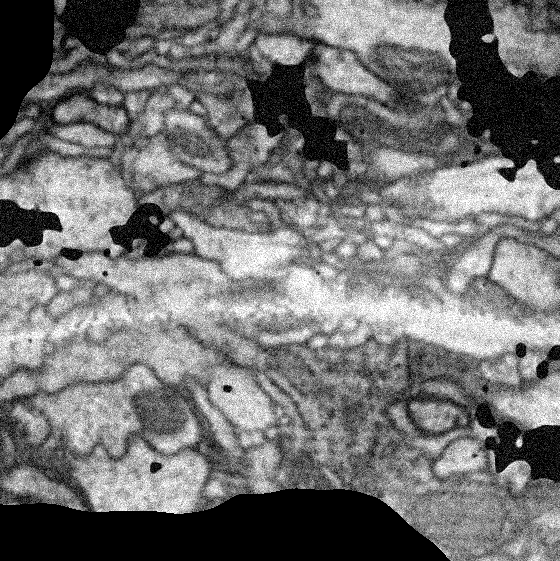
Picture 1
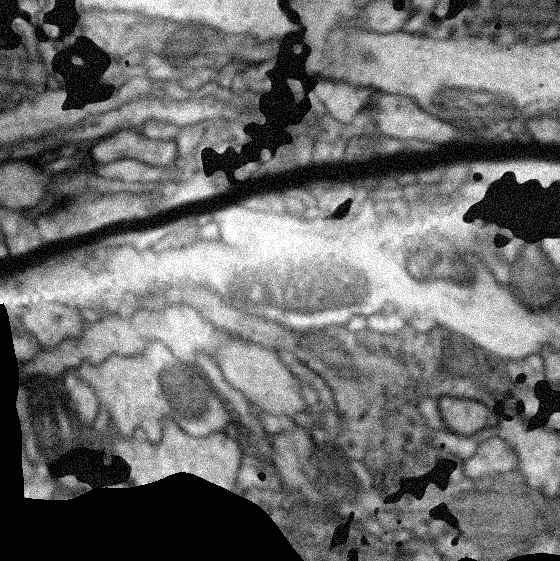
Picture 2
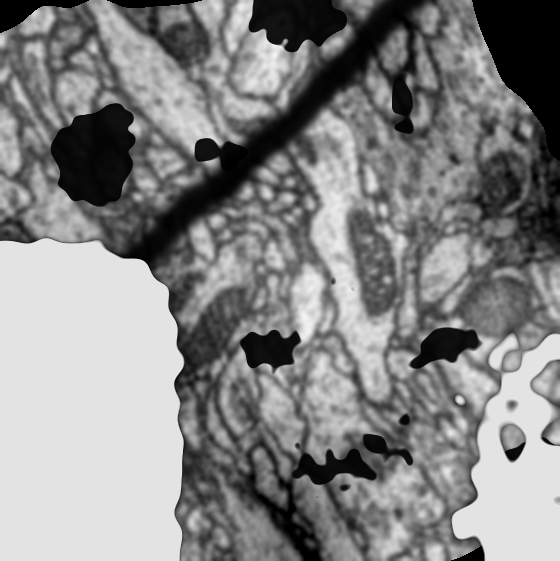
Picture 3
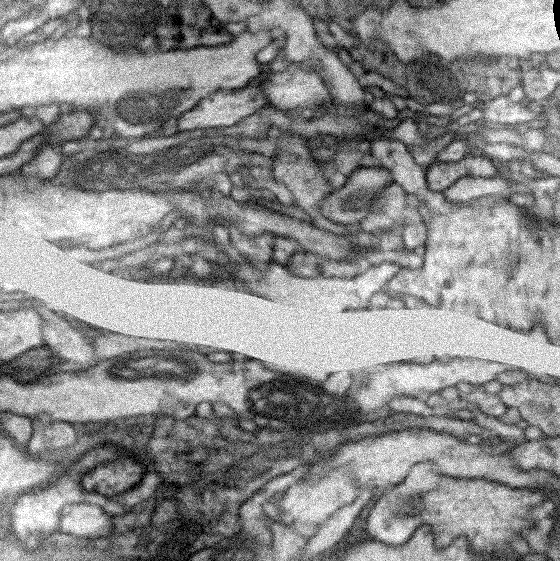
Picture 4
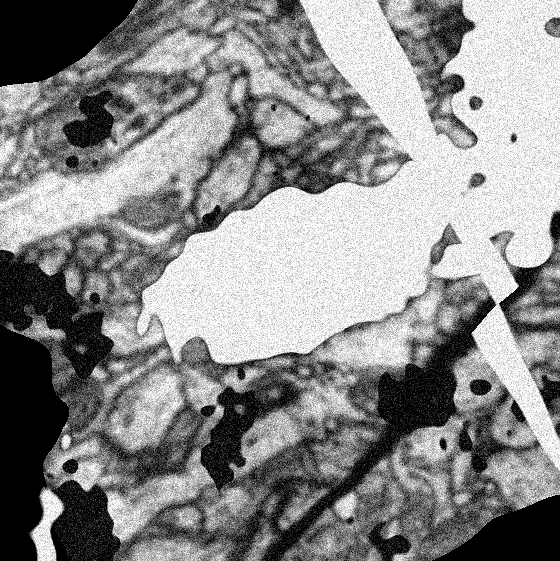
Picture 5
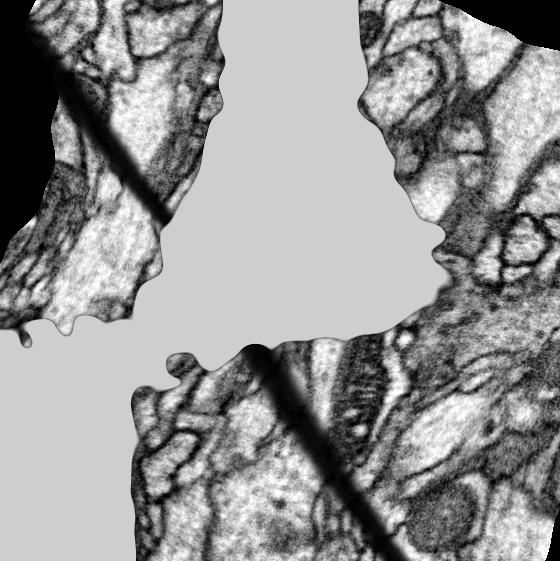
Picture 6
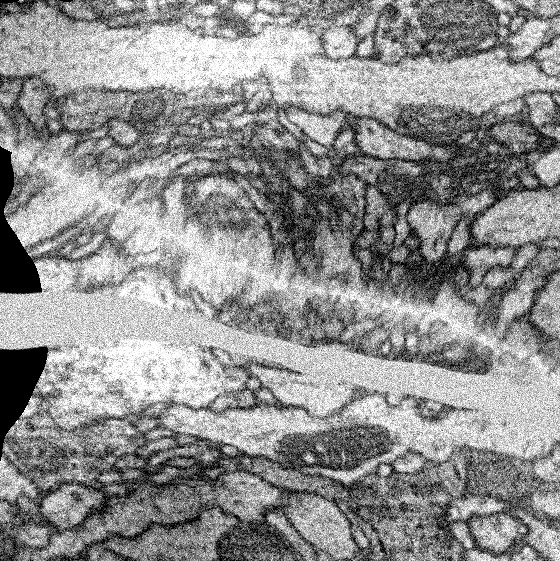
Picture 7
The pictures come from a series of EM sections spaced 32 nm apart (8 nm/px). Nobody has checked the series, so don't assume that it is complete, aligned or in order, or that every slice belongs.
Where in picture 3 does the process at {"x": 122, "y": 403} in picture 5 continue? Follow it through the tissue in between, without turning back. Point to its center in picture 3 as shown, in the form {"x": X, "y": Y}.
{"x": 263, "y": 63}

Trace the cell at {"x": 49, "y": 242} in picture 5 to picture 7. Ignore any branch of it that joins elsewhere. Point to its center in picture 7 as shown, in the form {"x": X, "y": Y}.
{"x": 543, "y": 111}

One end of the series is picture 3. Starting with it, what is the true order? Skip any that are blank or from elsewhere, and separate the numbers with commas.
3, 6, 7, 2, 1, 4, 5

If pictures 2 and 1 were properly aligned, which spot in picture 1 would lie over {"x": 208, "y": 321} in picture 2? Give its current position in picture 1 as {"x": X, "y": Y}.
{"x": 196, "y": 341}

